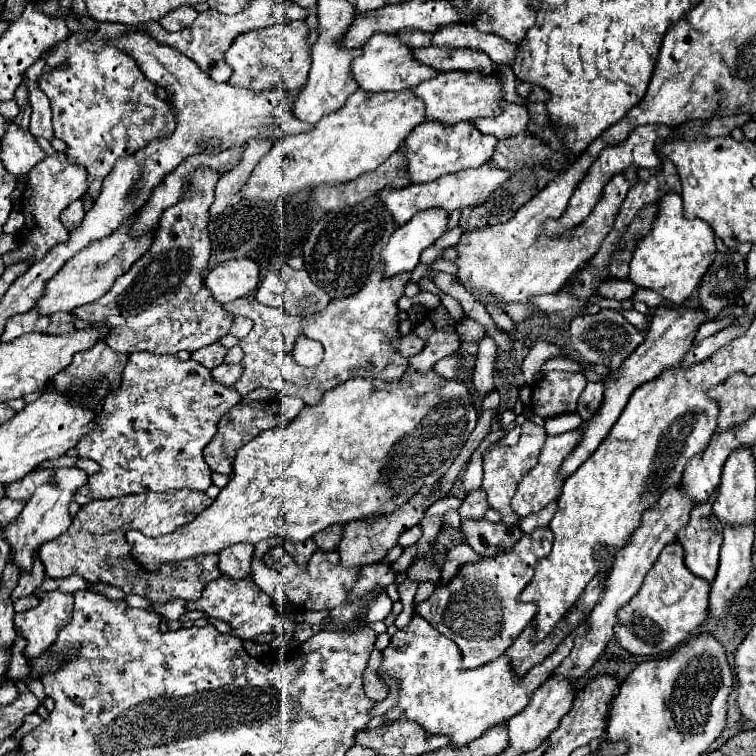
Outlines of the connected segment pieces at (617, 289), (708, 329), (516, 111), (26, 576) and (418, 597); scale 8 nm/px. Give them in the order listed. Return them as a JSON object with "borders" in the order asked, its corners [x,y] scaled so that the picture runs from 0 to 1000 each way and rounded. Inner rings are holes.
{"borders":[[[[802,370],[794,376],[791,392],[796,394],[812,394],[812,397],[828,397],[839,389],[839,376],[833,370]]],[[[960,419],[956,422],[937,423],[931,429],[929,429],[929,431],[926,431],[923,439],[921,440],[919,451],[926,452],[931,450],[933,447],[958,435],[960,431],[971,429],[974,423],[974,419]]],[[[672,138],[664,153],[648,153],[648,156],[632,156],[627,159],[630,169],[640,177],[651,177],[659,185],[680,180],[683,175],[690,175],[698,164],[698,146],[690,138]]],[[[48,733],[48,741],[42,746],[42,757],[26,757],[26,767],[24,767],[24,775],[16,780],[16,788],[19,794],[26,791],[26,788],[40,788],[58,767],[58,749]]],[[[570,769],[556,771],[548,790],[548,799],[560,796],[565,791],[567,791],[567,788],[571,787],[574,780],[575,780],[575,774]]]]}

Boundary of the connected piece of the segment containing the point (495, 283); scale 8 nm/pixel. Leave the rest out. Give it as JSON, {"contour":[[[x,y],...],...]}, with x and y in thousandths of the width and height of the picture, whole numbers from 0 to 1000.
{"contour":[[[794,185],[783,188],[780,196],[770,201],[770,209],[765,206],[733,241],[728,241],[712,259],[696,267],[693,275],[688,275],[683,286],[677,286],[677,291],[672,291],[669,296],[656,296],[643,304],[632,302],[611,310],[608,320],[603,323],[603,349],[606,368],[611,370],[619,386],[624,386],[635,399],[653,399],[659,407],[664,407],[664,399],[685,399],[706,407],[706,402],[701,399],[704,392],[741,386],[743,376],[767,354],[767,349],[778,347],[794,331],[796,317],[812,299],[820,270],[825,267],[831,251],[844,241],[839,220],[825,225],[823,230],[812,230],[804,238],[804,243],[796,251],[796,262],[770,296],[754,302],[751,307],[735,315],[725,312],[717,304],[717,299],[725,288],[741,288],[746,283],[762,246],[775,233],[783,214],[794,206],[796,196],[799,193],[794,193]]]}

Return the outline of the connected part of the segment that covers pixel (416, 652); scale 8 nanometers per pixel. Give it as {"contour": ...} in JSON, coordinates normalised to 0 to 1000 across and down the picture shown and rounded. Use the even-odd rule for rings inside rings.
{"contour":[[[548,812],[537,831],[526,833],[516,852],[505,860],[505,881],[500,892],[513,892],[526,899],[529,907],[529,931],[508,944],[508,958],[516,958],[521,952],[537,950],[553,955],[563,968],[569,971],[590,971],[595,974],[595,984],[601,987],[616,987],[619,981],[635,976],[646,963],[656,960],[659,955],[669,955],[685,942],[693,939],[693,934],[701,926],[701,918],[720,905],[720,899],[730,892],[730,884],[751,868],[757,860],[757,847],[772,836],[772,823],[759,831],[757,841],[720,873],[720,878],[709,878],[709,884],[701,884],[698,894],[683,894],[677,889],[677,878],[672,878],[672,868],[661,868],[651,873],[651,878],[640,878],[640,884],[630,886],[614,886],[608,884],[611,868],[608,857],[577,831],[571,831],[561,817]]]}

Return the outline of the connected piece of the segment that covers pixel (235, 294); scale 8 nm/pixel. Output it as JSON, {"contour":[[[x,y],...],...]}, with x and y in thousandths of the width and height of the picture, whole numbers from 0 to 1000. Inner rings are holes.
{"contour":[[[299,344],[296,349],[283,352],[270,365],[272,381],[286,392],[288,399],[299,402],[312,394],[328,392],[341,376],[341,352],[328,344]]]}

